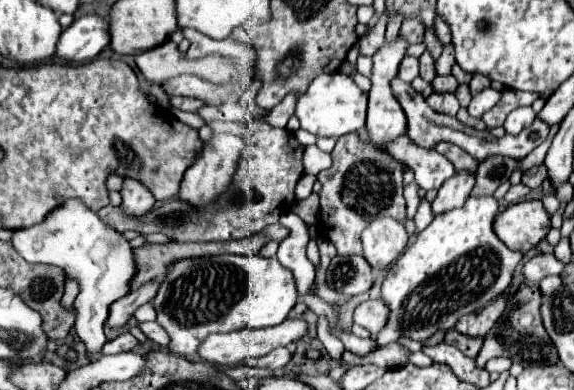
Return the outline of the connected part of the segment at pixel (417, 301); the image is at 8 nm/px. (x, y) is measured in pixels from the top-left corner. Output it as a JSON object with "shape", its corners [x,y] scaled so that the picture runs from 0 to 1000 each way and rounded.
{"shape":[[[859,500],[817,505],[807,531],[758,551],[751,577],[726,603],[723,623],[702,644],[702,654],[685,674],[674,715],[667,721],[664,762],[667,772],[674,772],[681,792],[681,818],[674,838],[657,859],[660,885],[688,879],[699,859],[709,859],[723,874],[737,874],[751,864],[761,844],[786,844],[803,808],[834,797],[838,787],[845,787],[855,767],[862,767],[887,736],[890,705],[901,674],[911,664],[911,649],[890,644],[862,603],[859,567],[862,567],[866,541],[869,541],[869,521]]]}

